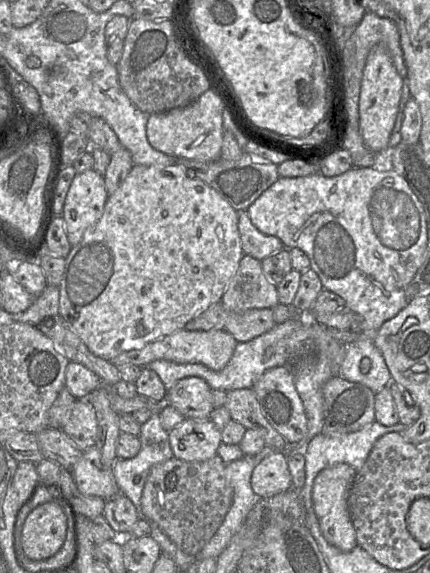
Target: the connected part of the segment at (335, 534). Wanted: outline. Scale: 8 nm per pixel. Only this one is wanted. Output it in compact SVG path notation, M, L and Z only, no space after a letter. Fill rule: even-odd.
M337 463L323 469L316 476L312 489L314 512L322 535L329 544L343 552L349 552L357 546L356 532L347 505L349 492L355 476L356 470L352 466L346 463Z

